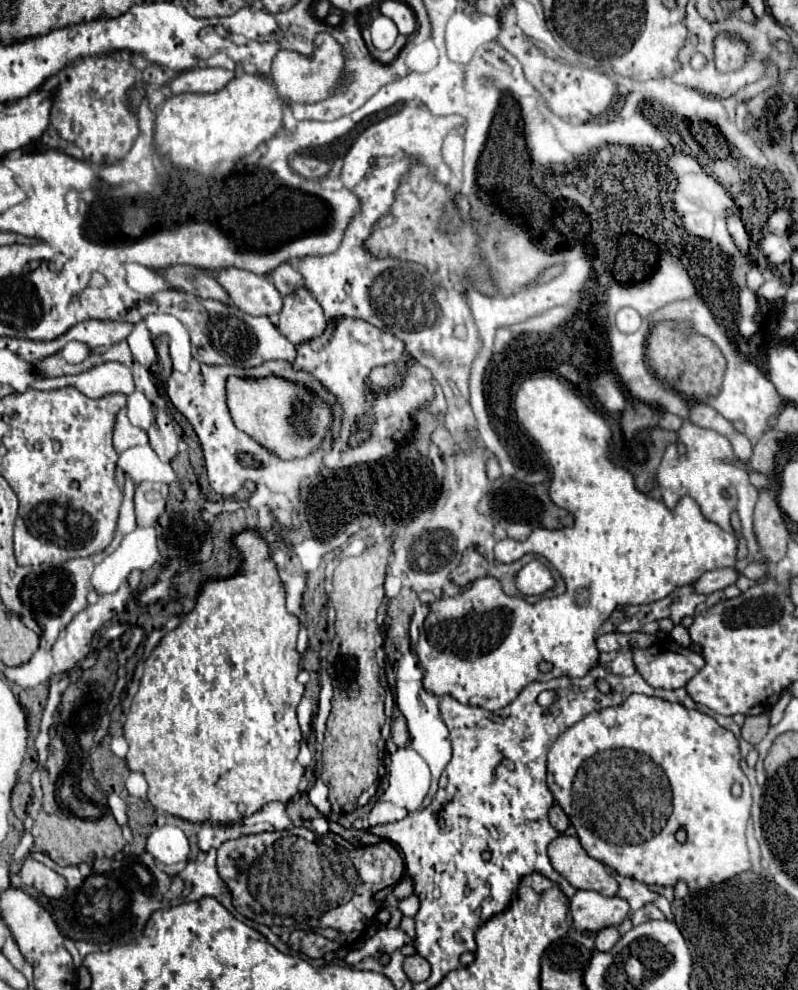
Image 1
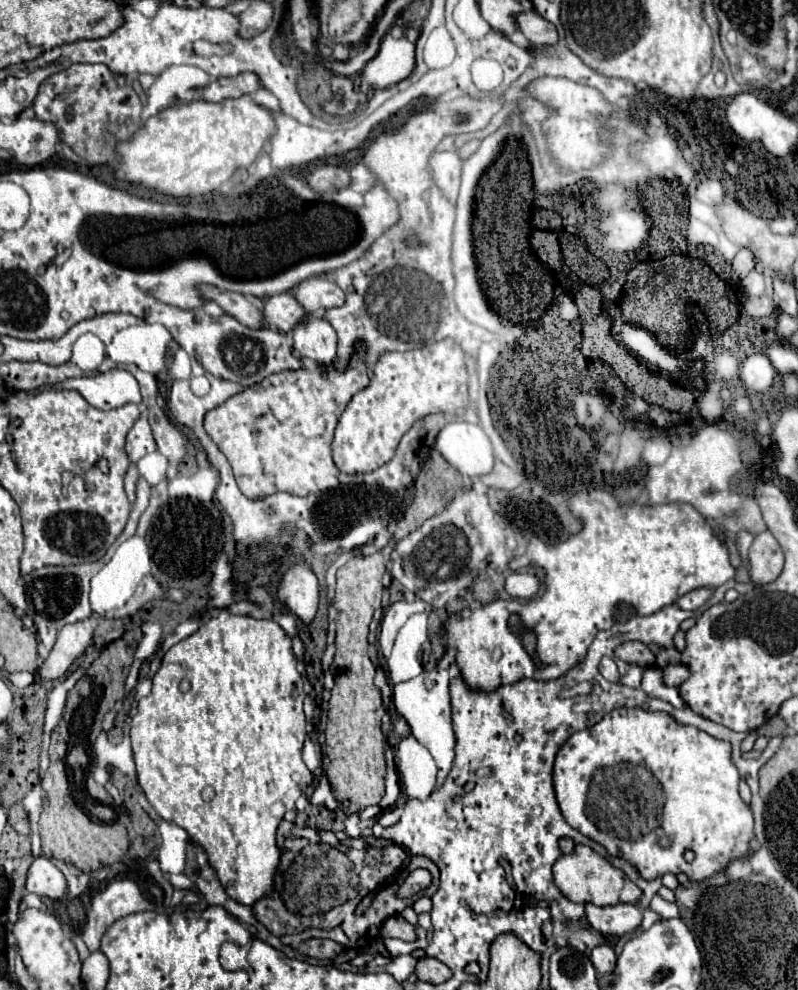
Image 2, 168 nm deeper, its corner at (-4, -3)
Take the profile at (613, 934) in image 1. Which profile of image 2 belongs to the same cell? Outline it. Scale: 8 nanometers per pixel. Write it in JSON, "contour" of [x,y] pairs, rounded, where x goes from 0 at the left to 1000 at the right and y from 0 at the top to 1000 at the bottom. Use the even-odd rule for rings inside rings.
{"contour":[[[752,955],[742,961],[742,967],[739,967],[742,975],[747,977],[749,983],[767,983],[769,977],[772,977],[772,965],[769,965],[769,959],[764,955]]]}

